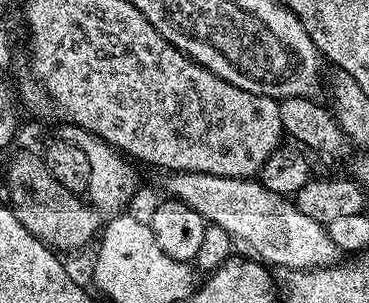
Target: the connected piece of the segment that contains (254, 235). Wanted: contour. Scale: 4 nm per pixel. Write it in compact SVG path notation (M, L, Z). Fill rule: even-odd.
M176 172L167 178L164 188L173 199L197 210L207 223L224 228L233 239L248 244L253 253L271 267L296 271L329 268L341 261L342 253L325 225L302 214L291 199L267 190L257 179L226 178L208 172Z

